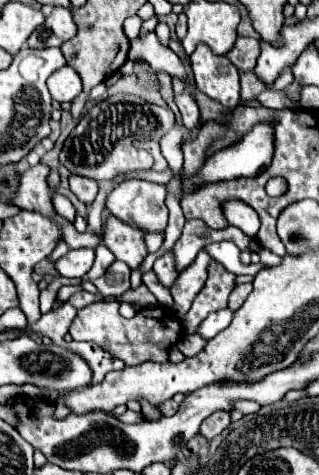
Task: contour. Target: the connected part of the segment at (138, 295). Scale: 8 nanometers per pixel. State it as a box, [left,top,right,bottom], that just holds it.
[118,285,158,307]

